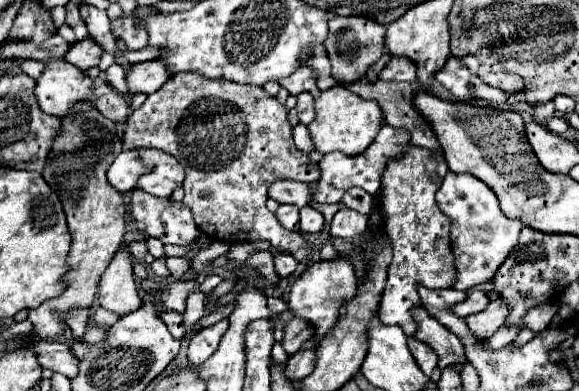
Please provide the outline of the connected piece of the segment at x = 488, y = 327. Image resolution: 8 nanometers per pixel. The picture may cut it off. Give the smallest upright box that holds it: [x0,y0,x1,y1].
[466,299,508,341]

